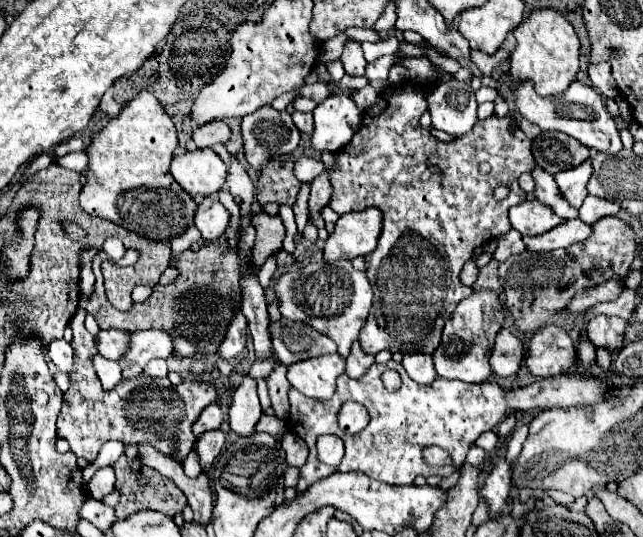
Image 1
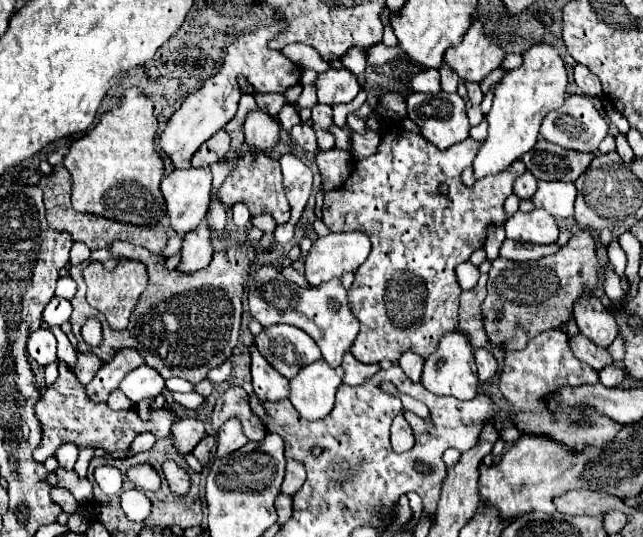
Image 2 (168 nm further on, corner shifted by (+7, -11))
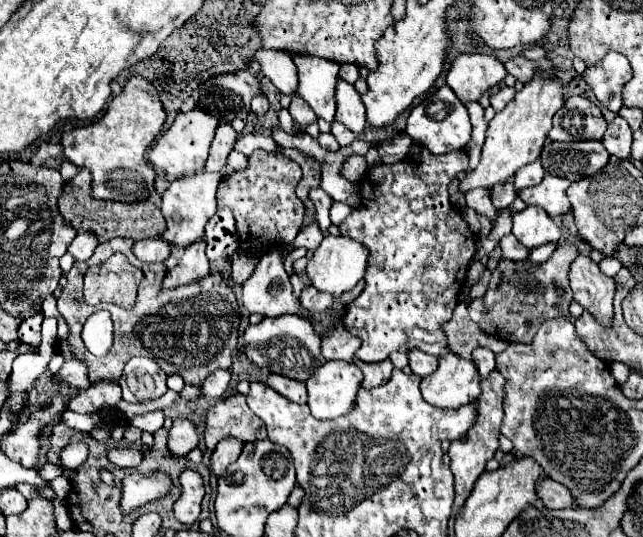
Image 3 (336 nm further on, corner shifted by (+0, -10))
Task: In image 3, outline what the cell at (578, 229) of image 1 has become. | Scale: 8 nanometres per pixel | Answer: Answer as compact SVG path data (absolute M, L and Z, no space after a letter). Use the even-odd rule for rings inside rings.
M511 233L505 235L505 237L499 241L499 247L501 247L505 259L525 261L525 259L529 257L529 249L527 249L527 247L521 247L521 243L517 243L517 239L513 239Z

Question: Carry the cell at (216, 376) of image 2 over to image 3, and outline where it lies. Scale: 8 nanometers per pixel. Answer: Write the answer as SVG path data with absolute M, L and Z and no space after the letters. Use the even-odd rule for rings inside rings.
M217 369L213 375L209 375L209 379L205 379L205 383L201 385L203 395L211 397L211 399L219 399L229 385L231 379L231 371L229 369Z

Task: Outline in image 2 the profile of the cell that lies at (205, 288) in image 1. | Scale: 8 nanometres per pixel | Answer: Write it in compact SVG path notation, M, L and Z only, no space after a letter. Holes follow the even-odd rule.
M108 244L108 248L94 250L88 262L70 266L70 276L78 284L78 292L70 300L74 306L70 324L72 334L78 340L76 352L90 352L88 344L80 336L80 328L88 316L96 316L104 328L104 342L96 348L94 354L108 364L112 356L122 348L134 348L144 358L144 364L154 368L162 378L184 378L192 384L198 384L206 378L208 370L216 368L218 364L226 362L232 354L232 348L238 342L240 332L240 316L242 316L242 296L244 284L248 280L248 268L254 264L256 252L248 244L232 244L228 250L220 250L212 256L212 262L192 274L184 274L178 270L166 270L164 258L148 252L142 246L134 244ZM114 256L128 256L130 260L138 260L148 270L148 286L142 292L132 316L130 324L124 330L112 330L106 324L106 318L98 314L90 304L84 300L87 286L82 278L82 270L92 261L104 262L108 268L112 266Z

